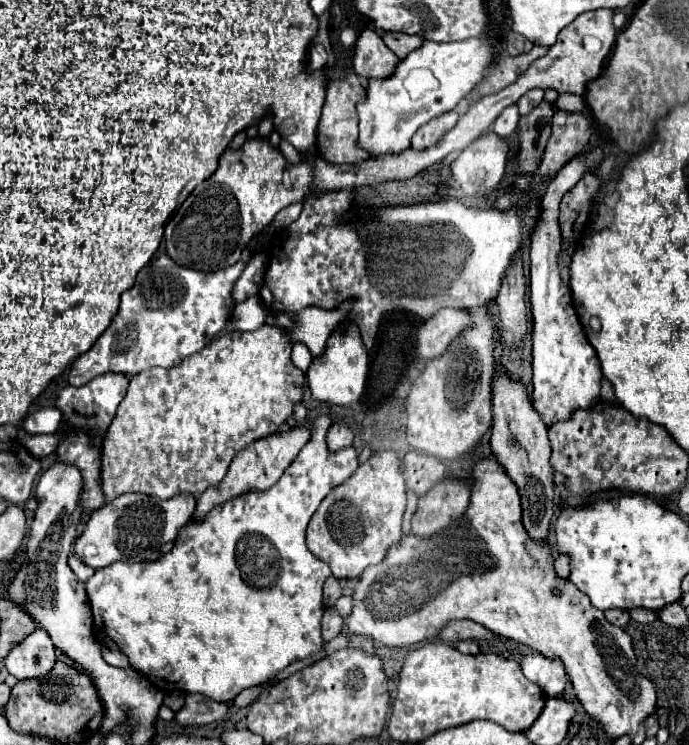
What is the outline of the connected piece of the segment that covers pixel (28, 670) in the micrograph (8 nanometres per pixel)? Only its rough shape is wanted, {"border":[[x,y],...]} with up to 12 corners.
{"border":[[38,628],[4,658],[18,680],[46,676],[56,664],[50,636]]}

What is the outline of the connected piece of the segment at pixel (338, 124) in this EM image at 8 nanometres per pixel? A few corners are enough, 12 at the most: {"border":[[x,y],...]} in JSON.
{"border":[[356,74],[330,82],[316,150],[330,164],[370,154],[358,146]]}

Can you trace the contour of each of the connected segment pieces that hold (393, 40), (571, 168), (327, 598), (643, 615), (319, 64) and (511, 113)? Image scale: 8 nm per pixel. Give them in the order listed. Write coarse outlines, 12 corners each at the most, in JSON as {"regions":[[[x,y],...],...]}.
{"regions":[[[382,34],[386,46],[402,60],[422,46],[422,38]],[[602,156],[562,166],[530,236],[532,404],[590,410],[602,372],[558,272],[562,196]],[[331,575],[323,586],[323,602],[334,608],[342,596],[339,580]],[[630,610],[636,622],[650,624],[658,618],[652,610]],[[320,44],[310,48],[310,68],[326,64],[326,50]],[[518,106],[508,108],[492,124],[494,134],[508,136],[518,126]]]}

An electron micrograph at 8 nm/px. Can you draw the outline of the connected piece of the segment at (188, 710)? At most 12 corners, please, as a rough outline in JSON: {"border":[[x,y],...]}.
{"border":[[188,694],[176,714],[182,726],[200,726],[222,720],[228,704]]}

